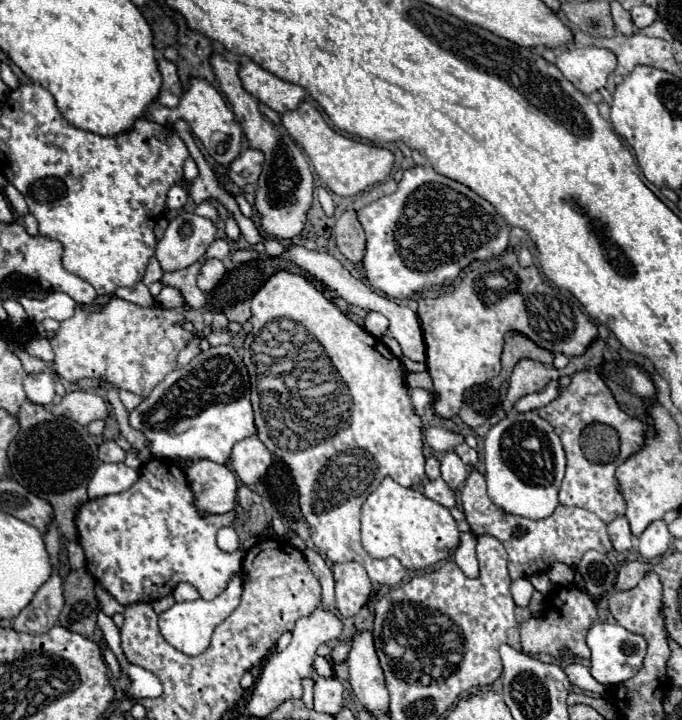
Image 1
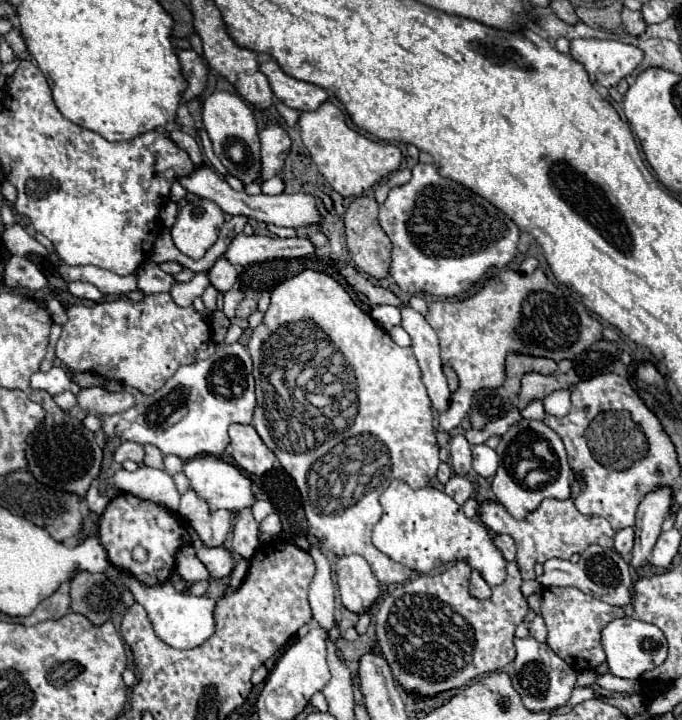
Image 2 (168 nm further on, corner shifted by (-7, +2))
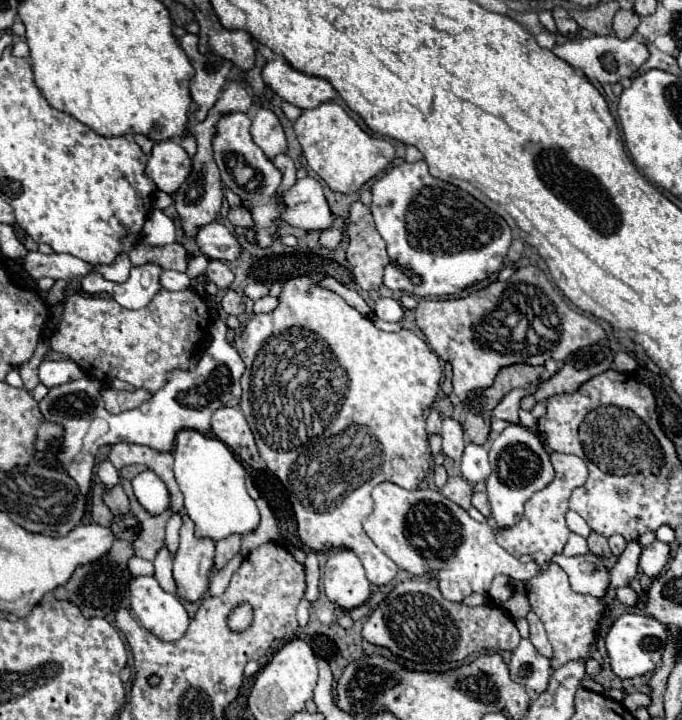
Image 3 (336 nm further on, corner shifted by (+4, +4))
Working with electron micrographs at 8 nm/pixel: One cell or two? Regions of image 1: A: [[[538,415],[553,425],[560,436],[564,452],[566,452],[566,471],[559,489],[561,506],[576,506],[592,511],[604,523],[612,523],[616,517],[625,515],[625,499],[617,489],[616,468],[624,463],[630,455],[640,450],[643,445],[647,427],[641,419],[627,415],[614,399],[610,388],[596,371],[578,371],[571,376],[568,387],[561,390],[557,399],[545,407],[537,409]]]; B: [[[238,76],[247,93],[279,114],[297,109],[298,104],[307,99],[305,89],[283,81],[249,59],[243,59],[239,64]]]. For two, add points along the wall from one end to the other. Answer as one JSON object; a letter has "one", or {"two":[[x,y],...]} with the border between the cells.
{"A":"one","B":"one"}

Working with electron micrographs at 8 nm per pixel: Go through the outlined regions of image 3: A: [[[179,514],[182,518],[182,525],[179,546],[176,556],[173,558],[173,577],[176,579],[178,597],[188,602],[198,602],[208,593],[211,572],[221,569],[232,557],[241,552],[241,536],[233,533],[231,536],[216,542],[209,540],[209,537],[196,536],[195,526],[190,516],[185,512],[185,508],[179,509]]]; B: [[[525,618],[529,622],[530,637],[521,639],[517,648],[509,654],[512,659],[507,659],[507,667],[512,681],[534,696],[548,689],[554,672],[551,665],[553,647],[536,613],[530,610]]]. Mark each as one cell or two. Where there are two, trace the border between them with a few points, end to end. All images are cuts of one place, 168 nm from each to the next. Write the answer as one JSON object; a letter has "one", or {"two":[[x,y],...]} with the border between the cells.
{"A":{"two":[[215,542],[214,556],[212,570]]},"B":{"two":[[529,638],[528,640],[542,654],[550,658]]}}

